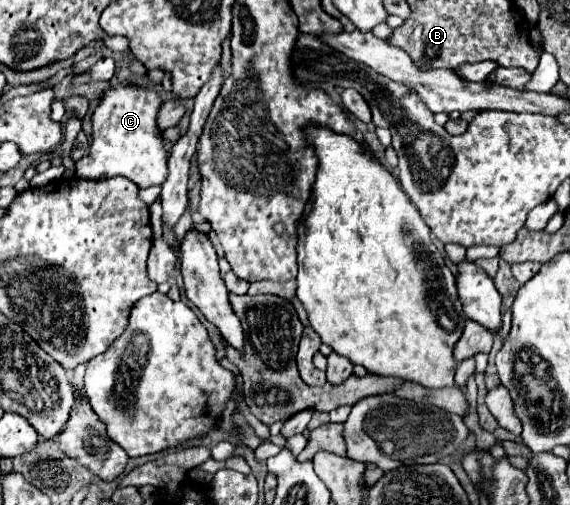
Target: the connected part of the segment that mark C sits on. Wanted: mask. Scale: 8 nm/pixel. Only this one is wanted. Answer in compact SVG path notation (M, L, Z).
M117 83L117 85L107 85L103 91L103 97L99 99L99 105L95 107L91 115L93 123L93 143L89 147L89 155L79 159L75 163L75 177L81 179L101 179L105 177L117 177L123 175L131 181L135 181L141 189L151 187L151 185L161 185L167 177L167 151L163 147L163 133L157 127L157 113L161 109L161 95L153 89L145 89L133 83Z

